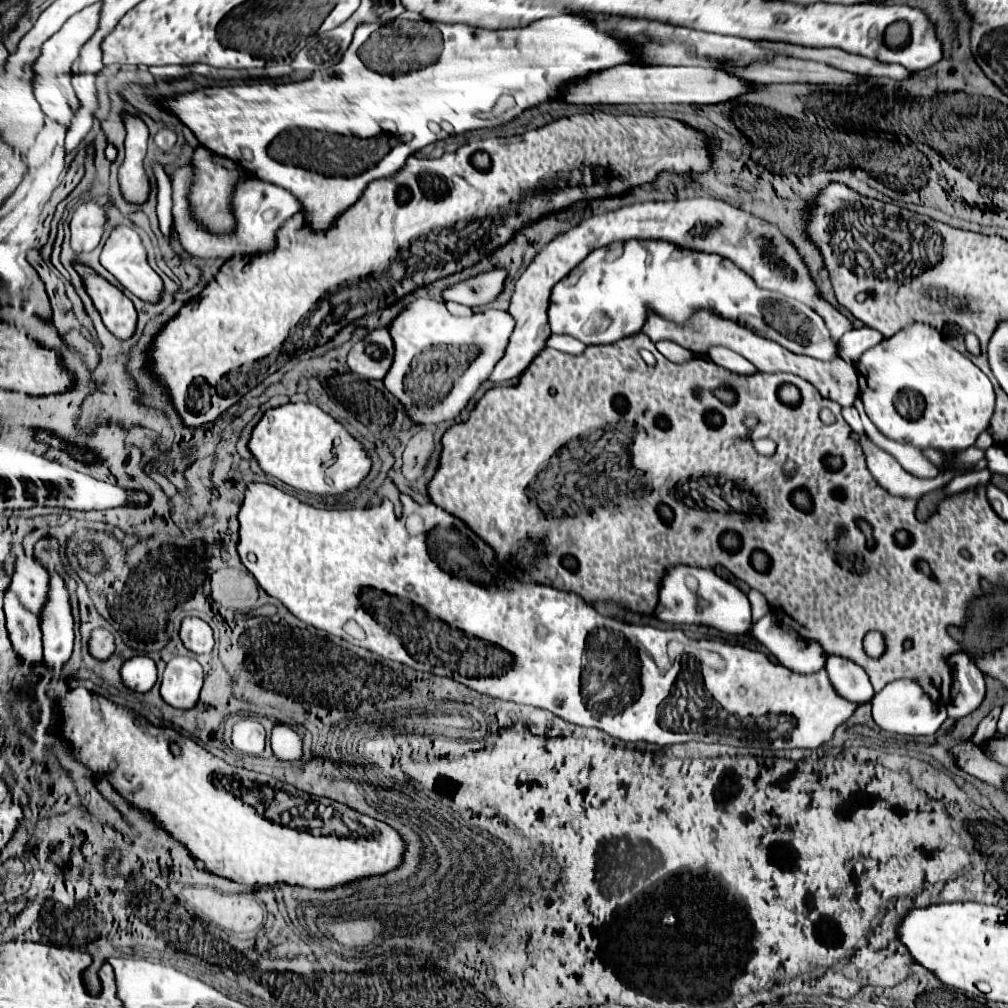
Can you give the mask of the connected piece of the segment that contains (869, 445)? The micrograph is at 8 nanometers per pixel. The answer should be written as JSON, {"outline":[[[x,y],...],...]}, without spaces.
{"outline":[[[860,435],[860,443],[864,447],[868,469],[870,469],[872,477],[886,491],[890,491],[892,495],[898,495],[898,497],[908,497],[908,499],[920,501],[926,495],[926,485],[945,485],[954,477],[963,474],[961,471],[940,471],[936,479],[918,479],[918,477],[910,475],[908,471],[904,471],[904,467],[900,467],[900,463],[890,453],[876,447],[866,435]]]}

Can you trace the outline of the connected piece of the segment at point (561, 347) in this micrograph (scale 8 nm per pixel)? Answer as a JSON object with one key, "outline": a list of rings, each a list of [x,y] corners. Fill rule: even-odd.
{"outline":[[[552,335],[546,343],[548,347],[554,347],[558,351],[564,351],[564,353],[572,353],[572,355],[580,355],[584,353],[586,345],[574,337],[568,337],[568,335]]]}

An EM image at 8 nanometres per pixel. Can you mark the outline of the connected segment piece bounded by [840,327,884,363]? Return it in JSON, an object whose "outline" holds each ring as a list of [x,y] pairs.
{"outline":[[[862,327],[842,335],[840,341],[844,341],[844,359],[850,363],[856,363],[866,349],[878,345],[882,339],[884,339],[882,333],[870,327]]]}

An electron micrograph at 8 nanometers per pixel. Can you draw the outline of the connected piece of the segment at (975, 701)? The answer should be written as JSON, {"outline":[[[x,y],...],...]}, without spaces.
{"outline":[[[966,655],[952,657],[952,699],[948,703],[948,717],[958,721],[970,713],[974,713],[984,697],[986,697],[986,681],[984,675],[976,669],[976,665]]]}

